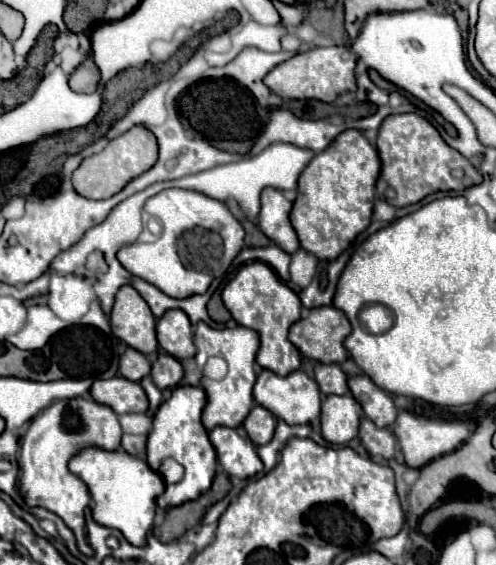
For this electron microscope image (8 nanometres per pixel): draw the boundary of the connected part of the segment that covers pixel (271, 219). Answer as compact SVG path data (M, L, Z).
M265 188L261 192L259 228L287 254L293 254L299 248L299 238L289 220L291 206L293 204L277 188Z

